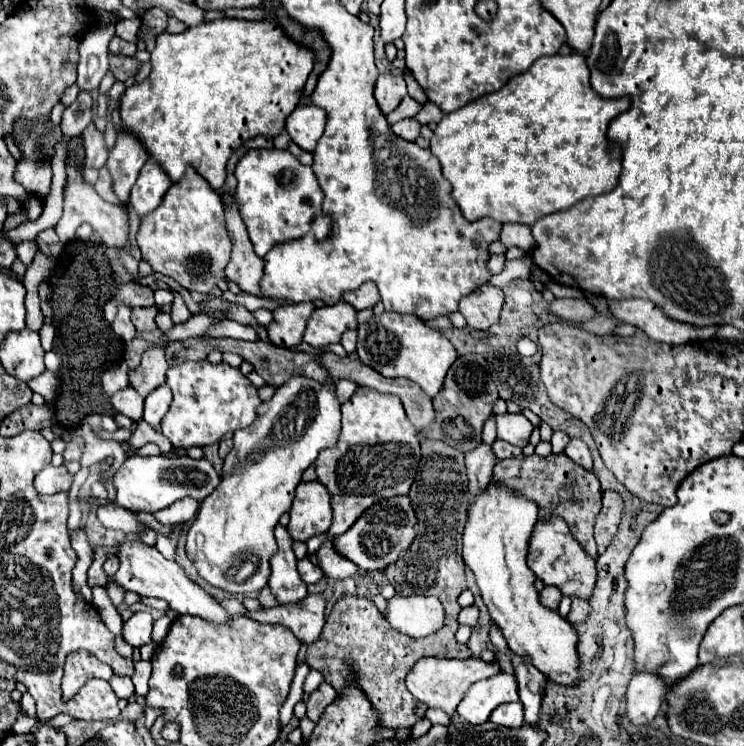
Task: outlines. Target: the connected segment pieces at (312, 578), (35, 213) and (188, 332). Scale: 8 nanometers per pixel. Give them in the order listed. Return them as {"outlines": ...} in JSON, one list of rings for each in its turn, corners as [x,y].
{"outlines":[[[[302,559],[302,561],[298,561],[298,571],[300,571],[302,579],[304,579],[308,585],[310,585],[310,583],[318,583],[318,581],[324,577],[322,569],[316,567],[310,559]]],[[[32,196],[27,198],[23,203],[23,206],[27,211],[28,218],[35,220],[40,216],[40,213],[42,213],[44,202],[41,198]]],[[[192,315],[188,321],[180,323],[180,325],[174,325],[170,331],[164,333],[164,347],[172,341],[178,341],[178,339],[188,339],[188,337],[202,337],[210,325],[214,325],[216,321],[206,317],[206,315]]]]}

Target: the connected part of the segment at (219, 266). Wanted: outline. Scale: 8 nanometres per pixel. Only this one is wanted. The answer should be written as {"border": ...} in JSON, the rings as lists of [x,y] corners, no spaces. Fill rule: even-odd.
{"border":[[[188,167],[178,183],[170,185],[162,203],[152,213],[140,217],[136,241],[142,259],[148,261],[156,273],[168,275],[184,289],[196,293],[208,293],[216,287],[216,281],[224,277],[224,267],[232,251],[220,195],[192,167]]]}

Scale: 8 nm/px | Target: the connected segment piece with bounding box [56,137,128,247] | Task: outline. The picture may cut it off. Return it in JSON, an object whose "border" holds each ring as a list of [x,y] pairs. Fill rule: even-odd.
{"border":[[[82,137],[68,139],[66,145],[66,185],[64,185],[64,215],[56,225],[56,233],[60,241],[74,239],[74,231],[80,223],[90,223],[92,229],[102,237],[106,247],[124,247],[128,239],[128,213],[124,207],[106,203],[90,183],[82,177],[82,165],[84,165],[84,147]]]}

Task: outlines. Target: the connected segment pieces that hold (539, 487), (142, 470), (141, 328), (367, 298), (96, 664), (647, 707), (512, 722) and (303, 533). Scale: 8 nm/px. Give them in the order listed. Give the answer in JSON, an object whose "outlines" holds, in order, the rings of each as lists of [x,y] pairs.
{"outlines":[[[[534,453],[530,457],[514,457],[514,459],[498,461],[494,467],[492,479],[530,497],[532,501],[538,503],[540,509],[546,509],[552,515],[562,517],[568,523],[572,537],[592,557],[596,557],[592,527],[594,527],[596,515],[602,509],[602,489],[600,489],[600,481],[596,479],[592,471],[584,471],[582,467],[576,467],[576,463],[572,463],[564,453],[550,455],[550,457],[538,457]]],[[[132,455],[114,473],[112,483],[118,493],[116,503],[120,507],[130,509],[130,511],[154,513],[154,511],[170,507],[174,501],[184,499],[184,497],[202,501],[206,495],[210,495],[218,487],[220,475],[214,471],[208,459],[190,459],[188,455],[180,455],[172,459],[164,455],[156,455],[156,457]]],[[[134,307],[132,309],[132,323],[136,327],[138,333],[148,333],[156,329],[154,317],[156,317],[158,309],[156,307]]],[[[366,281],[362,287],[354,289],[354,291],[346,291],[342,297],[346,303],[350,303],[354,309],[366,309],[366,307],[374,307],[380,301],[380,293],[376,283]]],[[[72,651],[66,657],[66,665],[64,665],[64,677],[62,677],[62,693],[64,693],[64,701],[72,699],[80,687],[102,673],[112,673],[112,669],[98,661],[92,653],[88,651]]],[[[636,671],[626,691],[628,719],[634,725],[650,723],[658,715],[660,705],[666,699],[666,693],[668,685],[658,673]]],[[[516,701],[516,703],[504,703],[502,707],[496,707],[490,715],[490,721],[504,727],[520,727],[524,723],[522,703]]],[[[320,481],[300,483],[290,509],[288,533],[294,541],[308,541],[314,535],[326,533],[332,523],[330,495]]]]}

